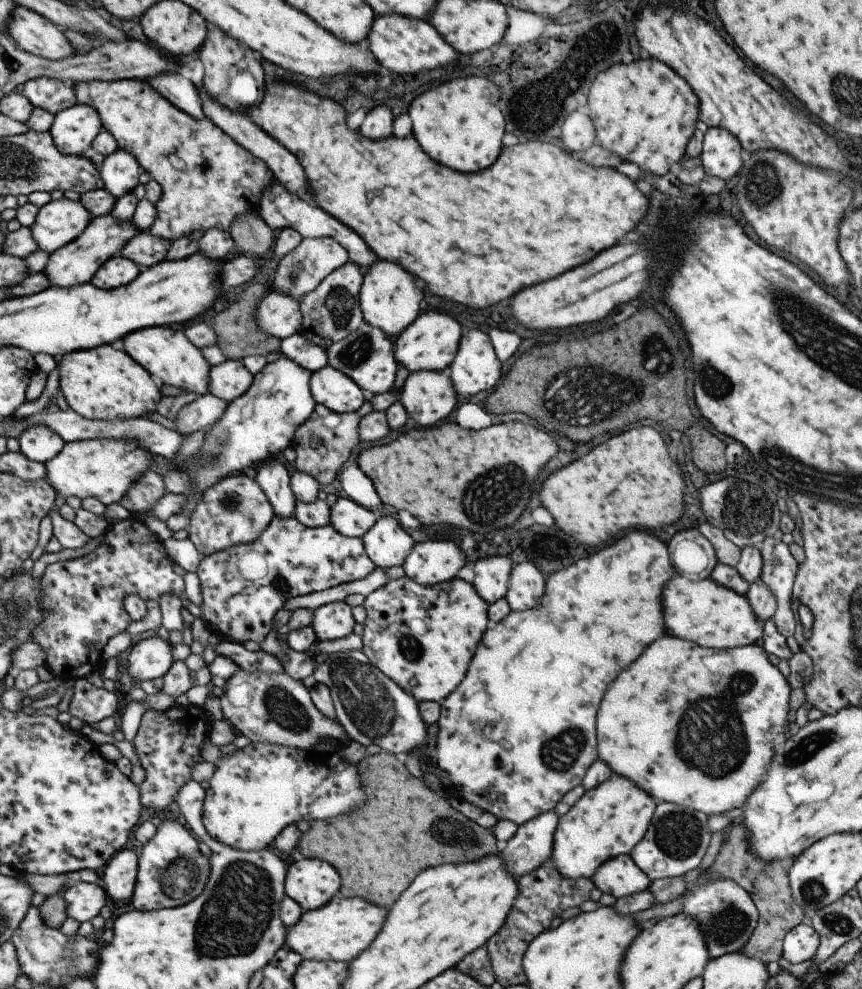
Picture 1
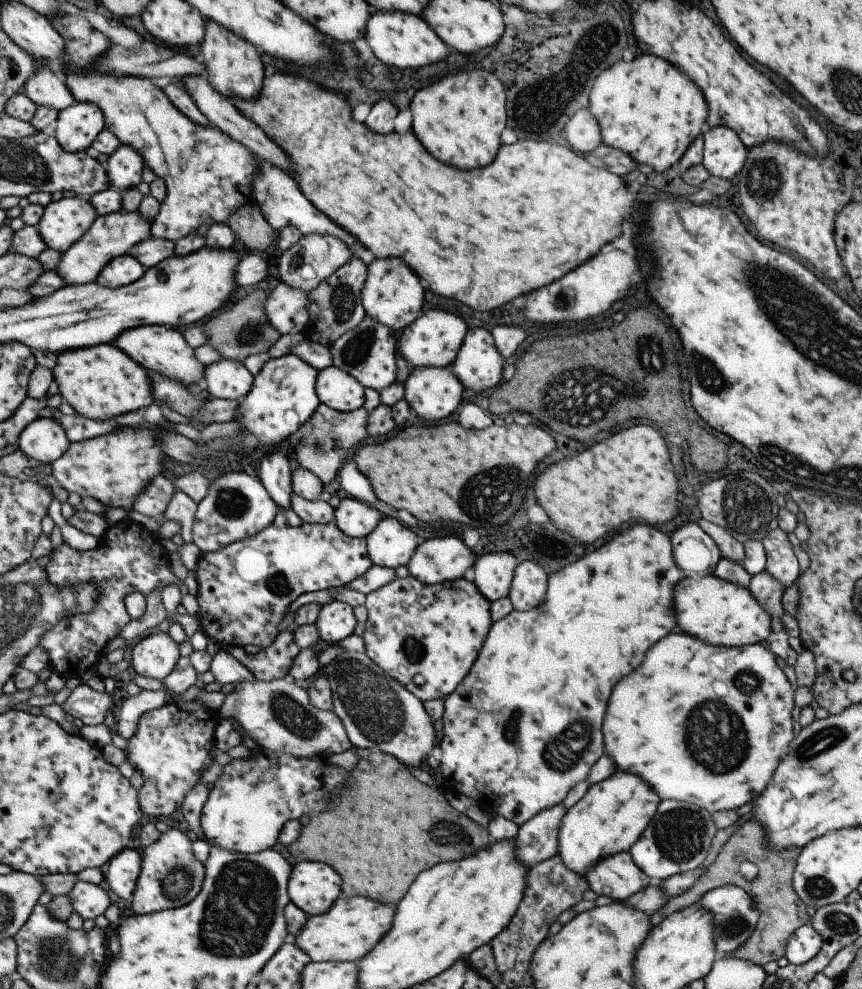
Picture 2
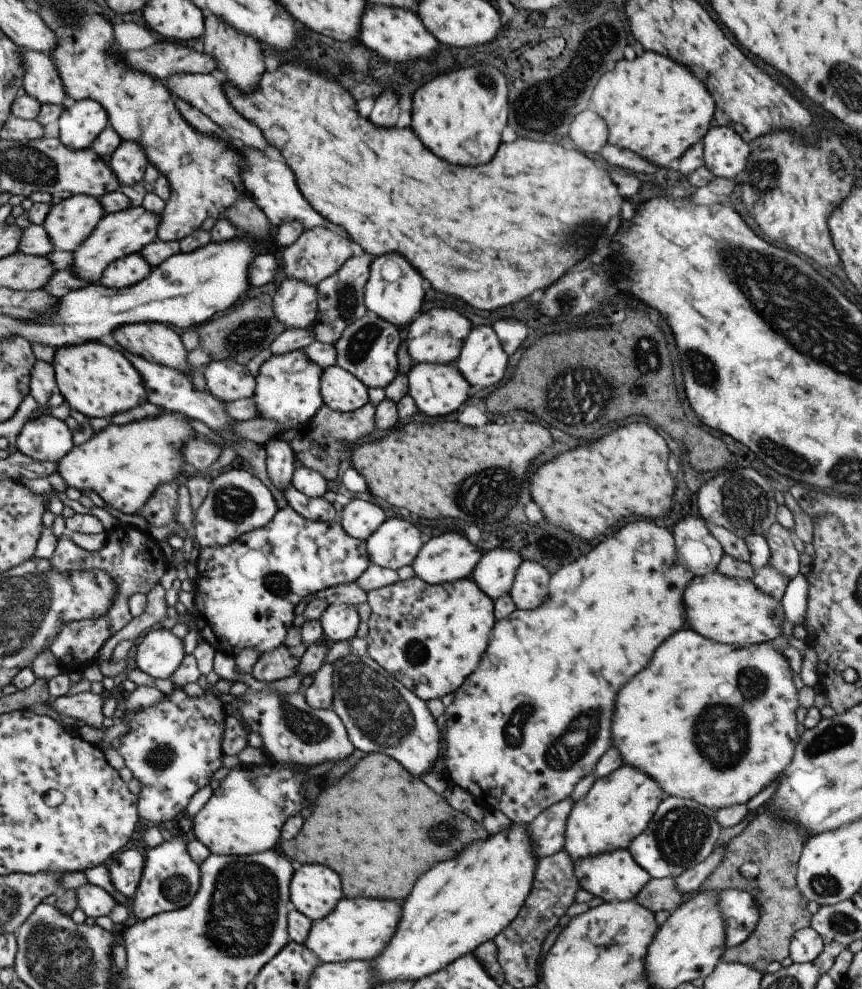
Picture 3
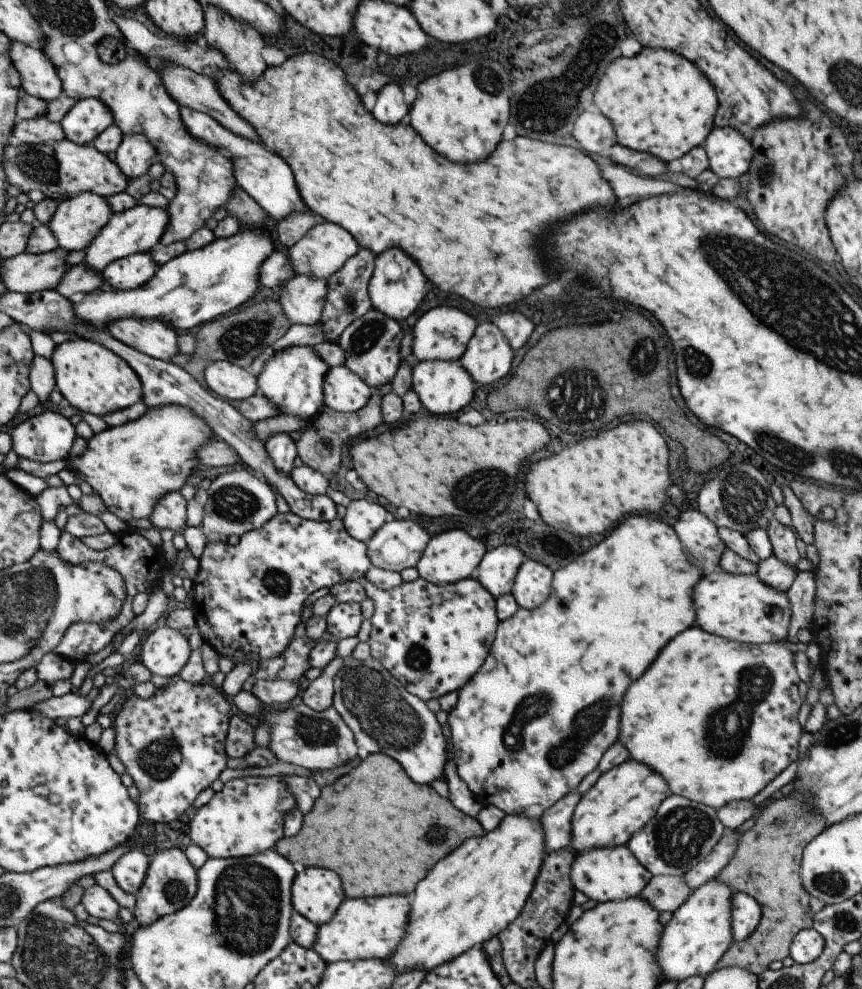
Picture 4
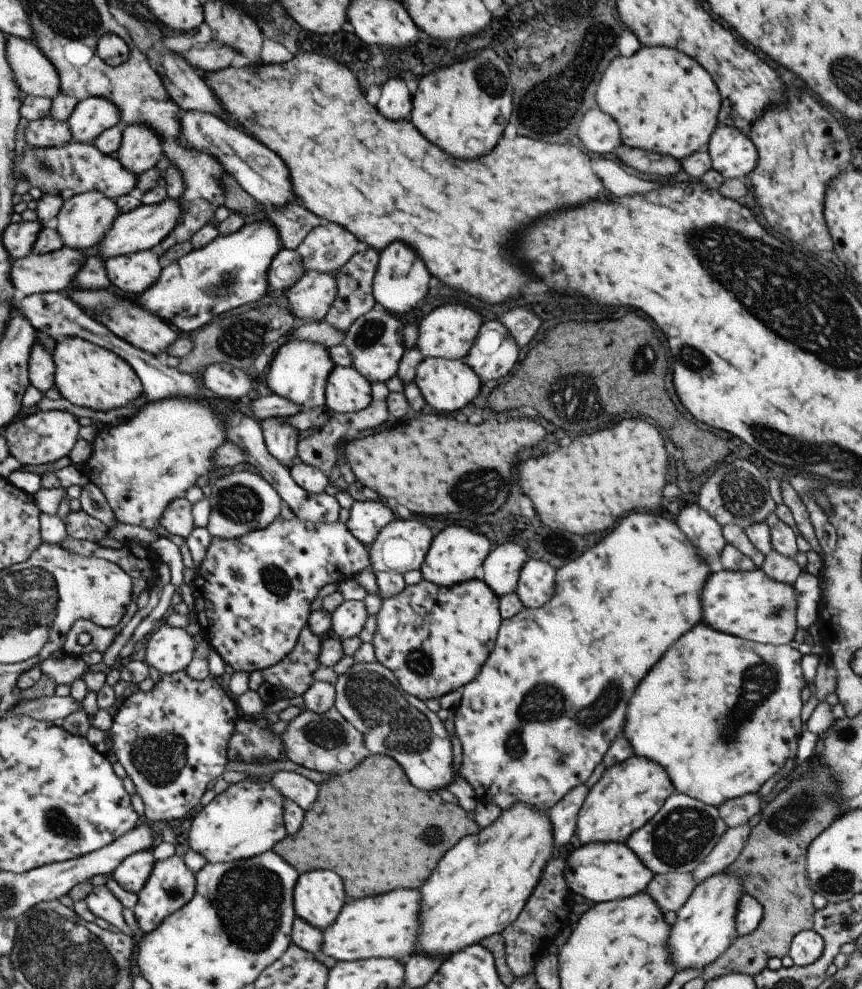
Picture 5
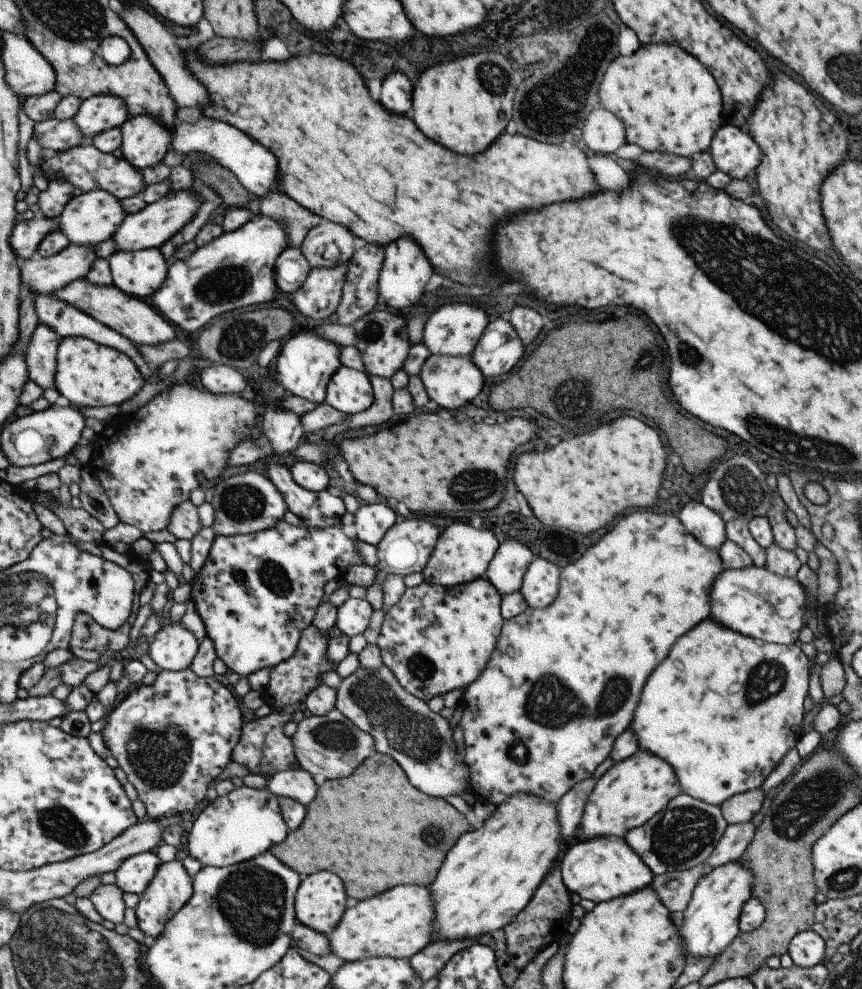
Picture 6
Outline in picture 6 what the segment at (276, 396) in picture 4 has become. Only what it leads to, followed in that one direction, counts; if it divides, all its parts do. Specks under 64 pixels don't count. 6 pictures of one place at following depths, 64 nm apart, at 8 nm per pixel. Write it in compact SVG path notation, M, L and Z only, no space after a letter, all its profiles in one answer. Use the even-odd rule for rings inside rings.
M311 328L299 330L280 348L280 353L273 362L273 375L280 382L283 392L321 404L326 393L326 384L331 375L342 366L340 348L338 344L311 331Z

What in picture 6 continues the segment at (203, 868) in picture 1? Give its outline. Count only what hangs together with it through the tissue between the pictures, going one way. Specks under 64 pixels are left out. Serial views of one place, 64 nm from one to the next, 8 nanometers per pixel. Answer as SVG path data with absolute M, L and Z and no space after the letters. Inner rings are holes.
M175 860L161 863L157 867L151 882L139 894L139 901L134 908L139 930L145 936L157 938L164 931L167 921L189 900L191 893L192 878L185 873L181 863Z

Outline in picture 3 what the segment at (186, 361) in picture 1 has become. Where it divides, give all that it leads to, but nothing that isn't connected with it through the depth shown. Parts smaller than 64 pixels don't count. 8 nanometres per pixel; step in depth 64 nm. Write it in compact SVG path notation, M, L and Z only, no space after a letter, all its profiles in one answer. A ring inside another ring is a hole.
M163 323L123 324L111 332L108 340L117 342L129 353L164 367L179 369L186 375L187 350L180 336L169 325Z

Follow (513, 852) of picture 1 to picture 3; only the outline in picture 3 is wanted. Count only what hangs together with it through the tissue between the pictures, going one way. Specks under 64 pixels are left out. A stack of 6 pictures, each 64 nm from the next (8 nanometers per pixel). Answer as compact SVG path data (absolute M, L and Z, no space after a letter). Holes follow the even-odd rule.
M569 797L543 809L526 826L536 860L559 852L564 845L566 820L573 802Z

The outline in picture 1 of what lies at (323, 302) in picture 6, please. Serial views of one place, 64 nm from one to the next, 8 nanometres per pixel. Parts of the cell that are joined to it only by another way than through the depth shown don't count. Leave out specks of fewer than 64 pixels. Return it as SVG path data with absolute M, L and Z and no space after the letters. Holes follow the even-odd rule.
M267 289L256 306L258 327L279 340L299 334L302 314L298 304L292 296Z

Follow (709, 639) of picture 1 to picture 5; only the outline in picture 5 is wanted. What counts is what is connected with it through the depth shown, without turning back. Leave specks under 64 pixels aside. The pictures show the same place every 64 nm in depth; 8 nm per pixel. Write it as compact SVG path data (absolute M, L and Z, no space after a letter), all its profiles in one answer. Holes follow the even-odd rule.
M714 567L700 592L703 620L733 636L761 644L789 645L796 625L796 592L793 585L775 581L761 569L728 571Z

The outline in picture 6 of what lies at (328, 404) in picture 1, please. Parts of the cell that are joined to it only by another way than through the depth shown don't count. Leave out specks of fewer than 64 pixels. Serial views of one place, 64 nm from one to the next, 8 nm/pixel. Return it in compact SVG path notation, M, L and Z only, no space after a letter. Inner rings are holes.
M339 367L326 384L323 402L347 415L367 410L373 404L370 380L364 372Z

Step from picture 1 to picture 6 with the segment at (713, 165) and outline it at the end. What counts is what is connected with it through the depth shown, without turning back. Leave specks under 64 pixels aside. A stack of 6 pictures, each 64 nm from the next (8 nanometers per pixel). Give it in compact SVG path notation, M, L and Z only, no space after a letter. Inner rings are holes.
M721 124L707 151L716 171L738 180L745 179L751 170L755 171L762 158L761 149L745 129L732 124Z

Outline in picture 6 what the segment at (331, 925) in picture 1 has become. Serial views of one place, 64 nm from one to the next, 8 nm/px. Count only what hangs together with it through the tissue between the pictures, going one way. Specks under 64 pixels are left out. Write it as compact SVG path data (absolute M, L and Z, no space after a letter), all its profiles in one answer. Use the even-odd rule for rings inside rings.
M395 886L347 907L327 936L330 953L346 962L369 957L409 959L434 938L434 902L425 886Z

